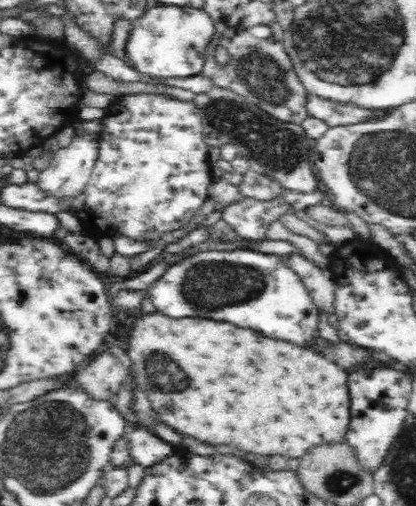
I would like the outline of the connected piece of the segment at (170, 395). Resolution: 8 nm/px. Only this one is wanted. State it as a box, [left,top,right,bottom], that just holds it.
[128,309,350,457]

